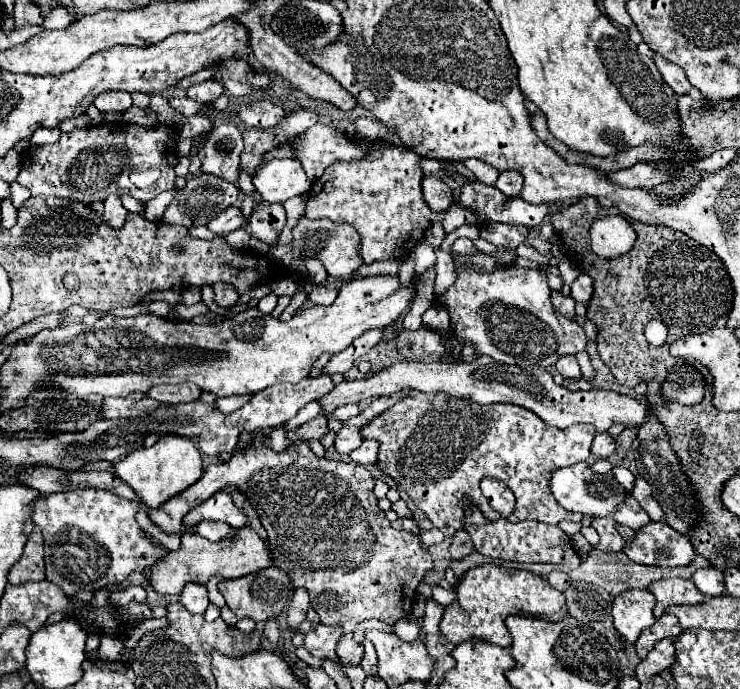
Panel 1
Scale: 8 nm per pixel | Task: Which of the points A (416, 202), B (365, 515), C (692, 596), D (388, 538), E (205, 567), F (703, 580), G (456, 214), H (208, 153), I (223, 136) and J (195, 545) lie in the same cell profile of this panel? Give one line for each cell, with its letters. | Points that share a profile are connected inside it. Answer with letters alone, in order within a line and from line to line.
A
B D
C
E J
F
G
H I

